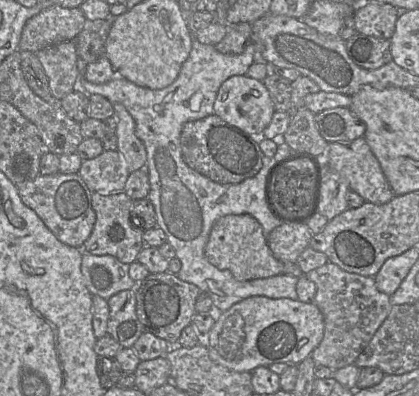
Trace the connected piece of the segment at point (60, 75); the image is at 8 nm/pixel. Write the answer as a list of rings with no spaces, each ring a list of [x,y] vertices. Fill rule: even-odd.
[[[63,41],[35,53],[48,78],[52,96],[60,101],[74,90],[78,77],[74,41]]]

